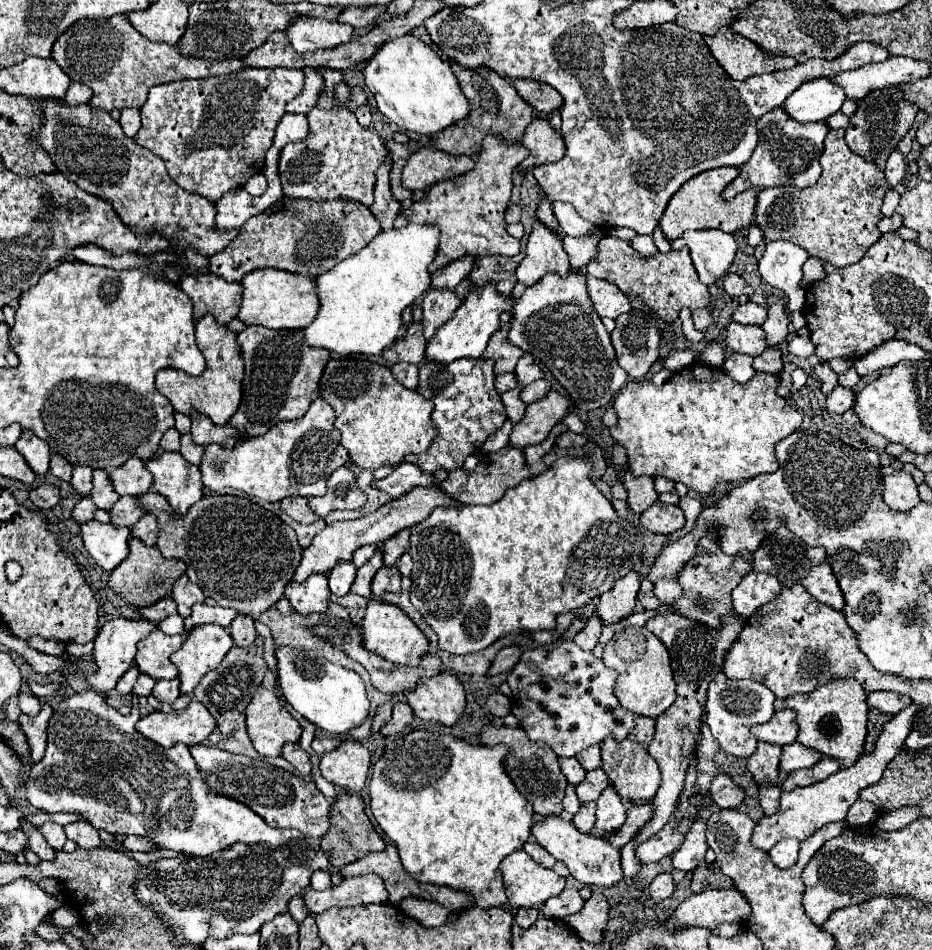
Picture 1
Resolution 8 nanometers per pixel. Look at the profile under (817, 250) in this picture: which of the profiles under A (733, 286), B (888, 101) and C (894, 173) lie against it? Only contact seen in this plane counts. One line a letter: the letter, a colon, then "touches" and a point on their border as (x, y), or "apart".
A: apart
B: touches (859, 154)
C: touches (885, 179)

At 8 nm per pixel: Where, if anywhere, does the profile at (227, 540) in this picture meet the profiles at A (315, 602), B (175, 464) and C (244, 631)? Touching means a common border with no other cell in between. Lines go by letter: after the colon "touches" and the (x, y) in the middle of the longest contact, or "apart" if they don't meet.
A: touches (285, 587)
B: touches (171, 507)
C: touches (246, 614)

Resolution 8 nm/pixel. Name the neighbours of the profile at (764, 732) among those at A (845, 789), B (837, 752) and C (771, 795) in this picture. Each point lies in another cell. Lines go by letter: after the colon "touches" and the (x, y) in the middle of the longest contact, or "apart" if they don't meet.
A: apart
B: touches (796, 720)
C: apart

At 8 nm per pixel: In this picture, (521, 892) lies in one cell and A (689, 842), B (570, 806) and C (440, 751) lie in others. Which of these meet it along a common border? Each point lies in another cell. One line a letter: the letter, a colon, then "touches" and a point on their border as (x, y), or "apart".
A: apart
B: apart
C: touches (502, 874)

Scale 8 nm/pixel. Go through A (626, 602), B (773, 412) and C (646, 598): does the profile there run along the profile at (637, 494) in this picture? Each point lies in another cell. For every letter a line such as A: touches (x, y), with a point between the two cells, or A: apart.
A: apart
B: touches (641, 475)
C: apart

